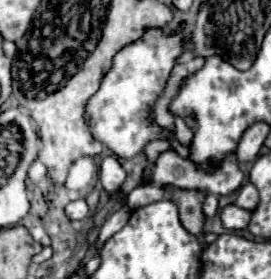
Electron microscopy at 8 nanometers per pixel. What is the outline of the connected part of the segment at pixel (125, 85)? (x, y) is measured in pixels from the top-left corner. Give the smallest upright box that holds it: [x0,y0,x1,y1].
[86,27,192,159]

